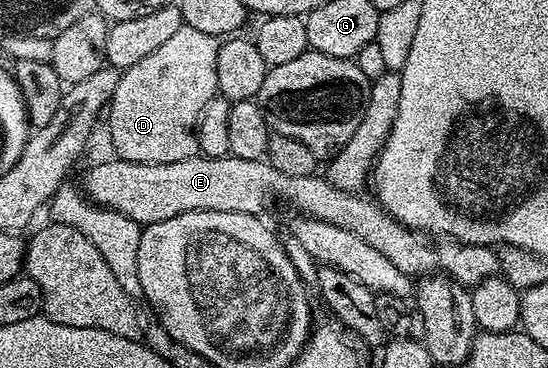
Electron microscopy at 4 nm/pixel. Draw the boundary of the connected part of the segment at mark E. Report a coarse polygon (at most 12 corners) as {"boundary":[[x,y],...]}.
{"boundary":[[263,160],[98,162],[85,197],[141,226],[265,215],[273,198],[348,228],[411,276],[427,237],[377,201]]}

